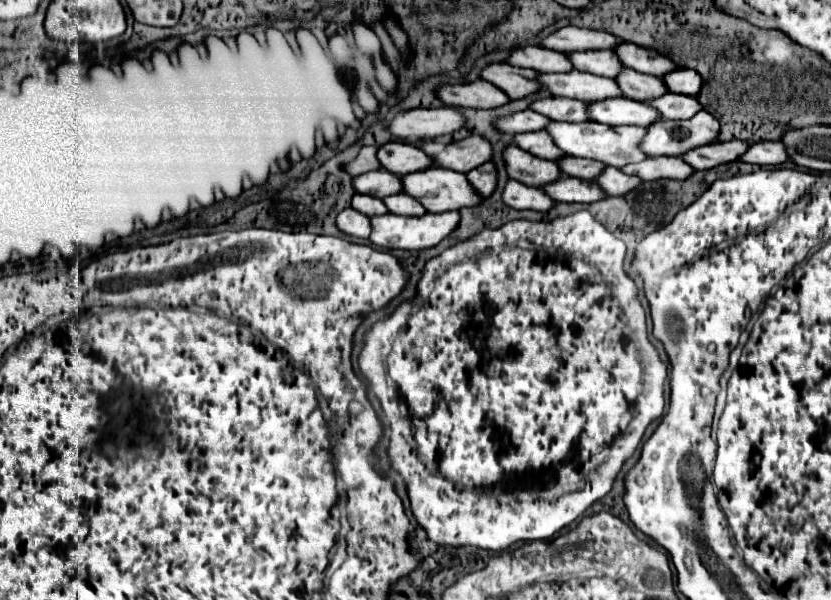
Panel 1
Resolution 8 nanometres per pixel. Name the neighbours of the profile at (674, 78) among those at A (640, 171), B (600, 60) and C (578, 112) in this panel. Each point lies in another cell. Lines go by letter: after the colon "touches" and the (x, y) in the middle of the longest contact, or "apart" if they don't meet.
A: apart
B: apart
C: apart

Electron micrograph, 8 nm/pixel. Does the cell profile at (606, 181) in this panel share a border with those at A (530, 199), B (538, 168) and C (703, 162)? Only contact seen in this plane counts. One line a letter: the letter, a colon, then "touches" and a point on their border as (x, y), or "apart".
A: apart
B: apart
C: apart

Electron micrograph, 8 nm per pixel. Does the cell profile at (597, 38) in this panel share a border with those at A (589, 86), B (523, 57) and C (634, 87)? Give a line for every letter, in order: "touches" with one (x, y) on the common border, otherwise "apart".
A: apart
B: touches (550, 48)
C: apart

